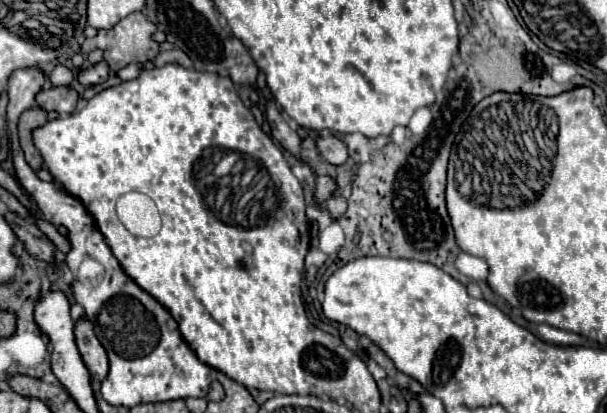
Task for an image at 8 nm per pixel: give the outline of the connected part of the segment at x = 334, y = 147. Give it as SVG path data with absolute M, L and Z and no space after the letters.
M324 135L318 139L318 149L320 149L320 155L332 163L332 165L342 165L350 159L350 153L348 153L348 145L334 137L334 135Z

